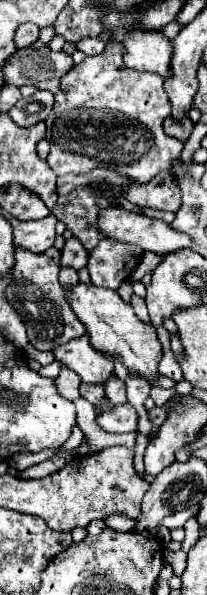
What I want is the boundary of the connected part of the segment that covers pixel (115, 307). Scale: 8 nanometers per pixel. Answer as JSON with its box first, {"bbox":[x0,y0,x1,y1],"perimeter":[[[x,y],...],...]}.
{"bbox":[65,283,163,379],"perimeter":[[[79,283],[65,295],[79,321],[85,325],[95,349],[103,351],[109,357],[119,357],[129,371],[137,371],[145,379],[153,379],[159,373],[157,365],[163,357],[163,351],[155,329],[139,321],[133,307],[127,305],[117,291]]]}

